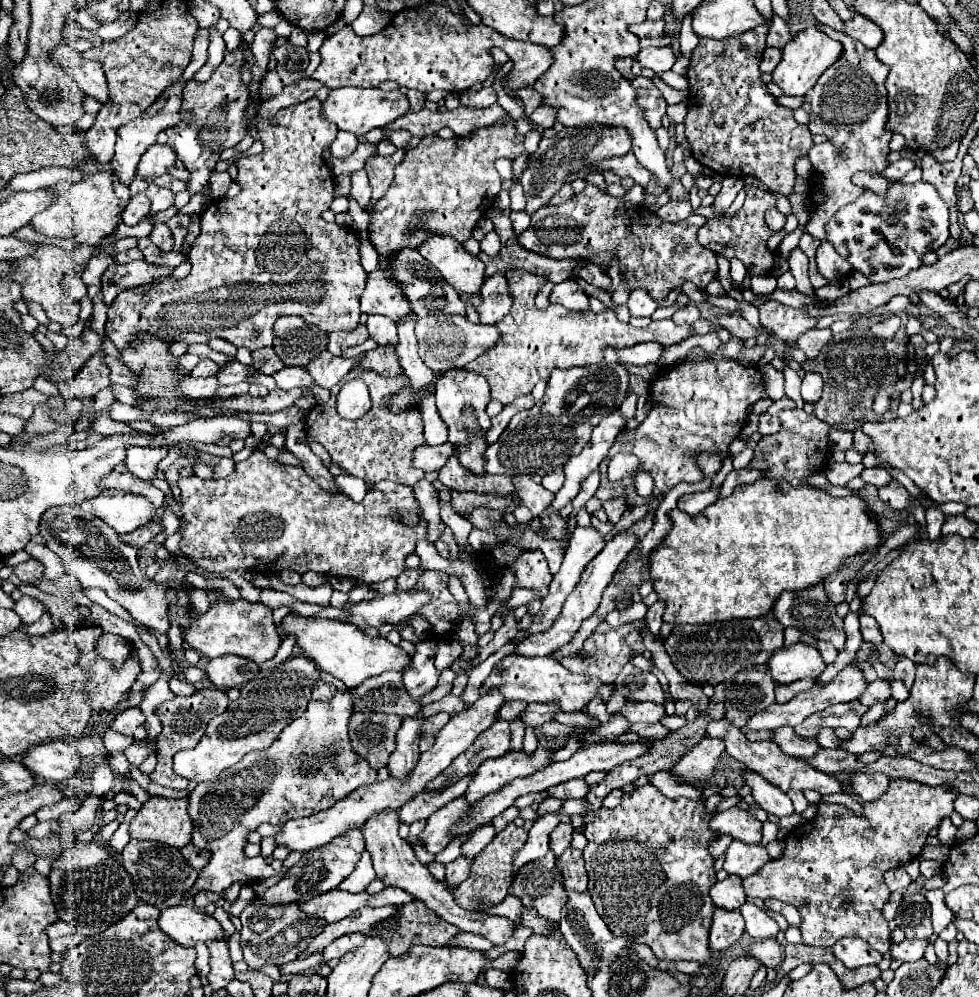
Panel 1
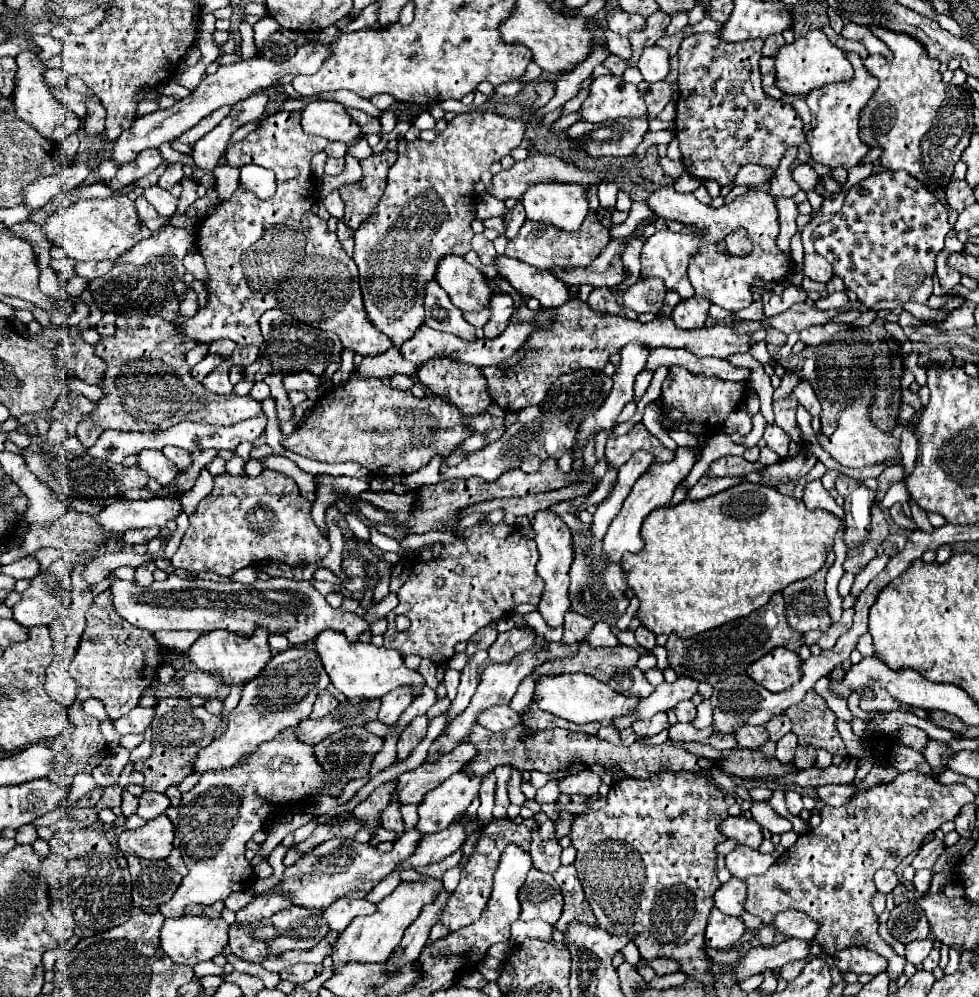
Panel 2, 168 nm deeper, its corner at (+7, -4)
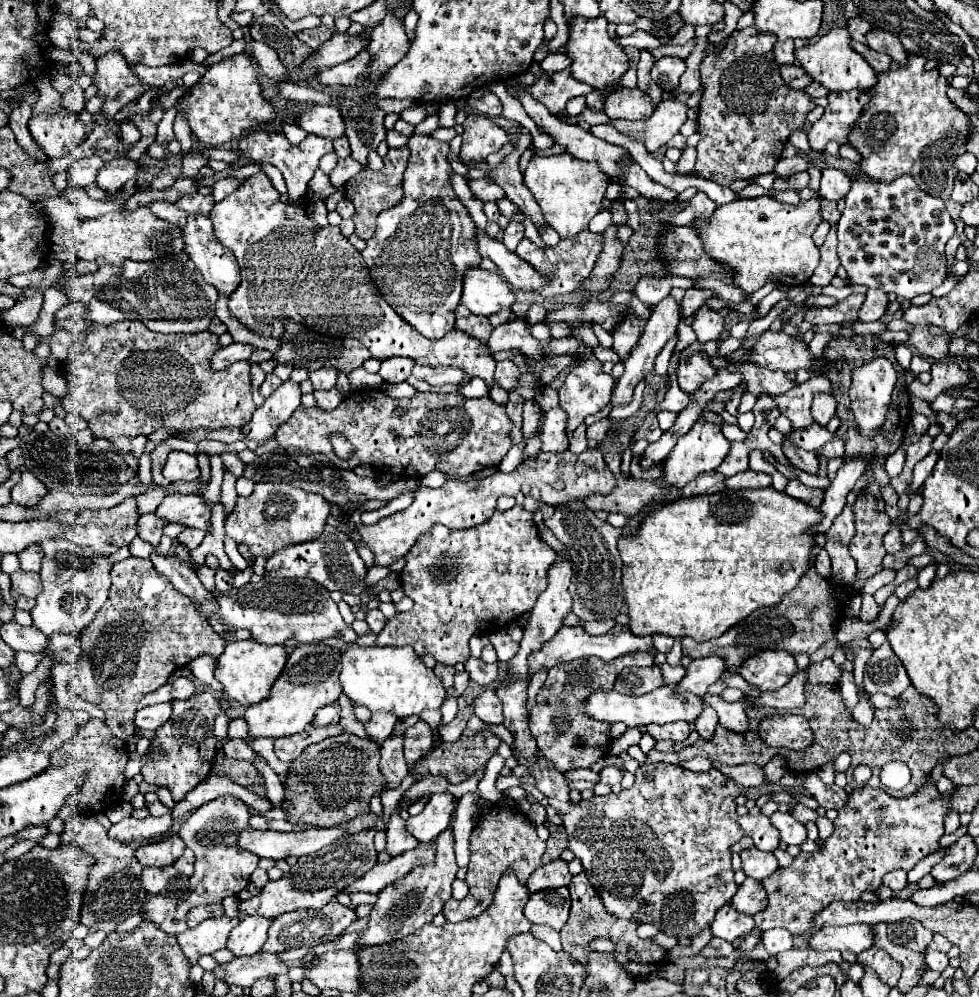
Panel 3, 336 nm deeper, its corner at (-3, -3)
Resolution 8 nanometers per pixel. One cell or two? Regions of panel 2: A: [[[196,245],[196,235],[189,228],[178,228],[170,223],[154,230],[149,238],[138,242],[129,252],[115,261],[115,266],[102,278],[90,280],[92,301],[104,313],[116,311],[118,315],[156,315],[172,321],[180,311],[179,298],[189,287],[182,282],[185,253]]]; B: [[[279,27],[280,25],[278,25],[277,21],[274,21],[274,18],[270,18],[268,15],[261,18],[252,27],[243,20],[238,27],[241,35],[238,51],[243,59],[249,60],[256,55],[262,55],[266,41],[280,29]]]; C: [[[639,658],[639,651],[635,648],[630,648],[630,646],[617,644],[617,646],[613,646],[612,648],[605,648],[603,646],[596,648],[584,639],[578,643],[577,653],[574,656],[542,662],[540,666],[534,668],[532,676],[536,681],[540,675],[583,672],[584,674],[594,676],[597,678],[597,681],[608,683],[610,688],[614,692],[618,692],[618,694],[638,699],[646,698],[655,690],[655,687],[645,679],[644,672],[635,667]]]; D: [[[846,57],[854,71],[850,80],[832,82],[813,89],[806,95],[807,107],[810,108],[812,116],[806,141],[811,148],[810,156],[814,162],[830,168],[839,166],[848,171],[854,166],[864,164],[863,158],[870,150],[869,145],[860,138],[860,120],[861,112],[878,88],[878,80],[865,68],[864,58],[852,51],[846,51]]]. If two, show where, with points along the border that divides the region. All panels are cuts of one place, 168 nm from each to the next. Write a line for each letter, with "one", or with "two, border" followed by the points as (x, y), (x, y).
A: one
B: two, border (252, 26), (253, 48), (258, 54)
C: two, border (634, 667), (623, 668), (617, 671), (608, 682)
D: one

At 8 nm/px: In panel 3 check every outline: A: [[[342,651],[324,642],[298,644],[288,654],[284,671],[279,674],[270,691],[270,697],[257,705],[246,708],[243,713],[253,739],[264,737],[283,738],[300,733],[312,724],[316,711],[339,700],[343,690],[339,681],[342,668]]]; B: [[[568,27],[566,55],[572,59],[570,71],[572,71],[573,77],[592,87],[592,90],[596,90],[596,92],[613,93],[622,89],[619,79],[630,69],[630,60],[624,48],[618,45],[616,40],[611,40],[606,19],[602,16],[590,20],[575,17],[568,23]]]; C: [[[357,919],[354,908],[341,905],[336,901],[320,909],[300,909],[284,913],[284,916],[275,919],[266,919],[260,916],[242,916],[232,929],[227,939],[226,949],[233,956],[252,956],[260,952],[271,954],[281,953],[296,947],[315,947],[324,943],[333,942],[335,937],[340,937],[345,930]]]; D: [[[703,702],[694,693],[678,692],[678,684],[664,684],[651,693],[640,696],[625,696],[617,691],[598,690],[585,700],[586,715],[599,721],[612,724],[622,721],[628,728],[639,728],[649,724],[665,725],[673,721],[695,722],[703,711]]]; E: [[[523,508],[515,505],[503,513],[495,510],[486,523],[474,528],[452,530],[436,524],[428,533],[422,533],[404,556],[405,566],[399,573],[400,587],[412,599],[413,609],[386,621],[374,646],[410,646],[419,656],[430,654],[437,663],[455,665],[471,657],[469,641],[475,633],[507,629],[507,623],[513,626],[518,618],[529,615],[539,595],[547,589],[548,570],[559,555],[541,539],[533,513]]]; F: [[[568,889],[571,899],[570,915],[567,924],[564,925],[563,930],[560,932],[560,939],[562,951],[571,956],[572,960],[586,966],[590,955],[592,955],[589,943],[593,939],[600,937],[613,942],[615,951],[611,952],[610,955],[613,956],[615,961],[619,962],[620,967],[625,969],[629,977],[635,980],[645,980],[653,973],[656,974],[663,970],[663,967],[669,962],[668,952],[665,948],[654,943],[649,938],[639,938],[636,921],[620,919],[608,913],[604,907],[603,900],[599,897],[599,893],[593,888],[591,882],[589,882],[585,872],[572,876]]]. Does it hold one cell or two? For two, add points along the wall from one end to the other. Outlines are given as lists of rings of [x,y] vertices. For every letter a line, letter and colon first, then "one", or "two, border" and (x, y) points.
A: one
B: one
C: two, border (272, 920), (267, 929), (267, 937), (260, 949), (261, 951)
D: one
E: one
F: one

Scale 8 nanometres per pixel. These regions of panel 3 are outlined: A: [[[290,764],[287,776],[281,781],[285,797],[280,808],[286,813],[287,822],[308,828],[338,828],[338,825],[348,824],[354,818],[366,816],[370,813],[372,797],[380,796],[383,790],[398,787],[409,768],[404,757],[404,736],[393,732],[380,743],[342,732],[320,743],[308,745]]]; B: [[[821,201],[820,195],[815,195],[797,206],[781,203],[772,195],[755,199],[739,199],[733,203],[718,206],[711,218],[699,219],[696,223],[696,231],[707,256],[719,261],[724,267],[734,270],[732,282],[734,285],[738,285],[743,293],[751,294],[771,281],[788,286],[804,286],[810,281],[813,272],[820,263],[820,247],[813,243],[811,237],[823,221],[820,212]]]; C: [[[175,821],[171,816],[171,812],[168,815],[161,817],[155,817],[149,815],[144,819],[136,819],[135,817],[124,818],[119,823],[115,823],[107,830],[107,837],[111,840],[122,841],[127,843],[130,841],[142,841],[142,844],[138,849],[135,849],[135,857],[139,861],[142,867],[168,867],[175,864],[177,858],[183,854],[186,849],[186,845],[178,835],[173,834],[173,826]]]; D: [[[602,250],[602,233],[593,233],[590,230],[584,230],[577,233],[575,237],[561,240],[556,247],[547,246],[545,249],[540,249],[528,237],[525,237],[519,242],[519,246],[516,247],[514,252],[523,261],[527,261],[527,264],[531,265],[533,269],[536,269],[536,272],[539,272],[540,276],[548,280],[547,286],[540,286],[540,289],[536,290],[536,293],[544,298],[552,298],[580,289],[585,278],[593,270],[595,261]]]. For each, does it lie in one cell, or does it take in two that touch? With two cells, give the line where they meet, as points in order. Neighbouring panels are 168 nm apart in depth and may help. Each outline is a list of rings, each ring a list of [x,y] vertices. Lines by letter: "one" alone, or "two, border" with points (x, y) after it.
A: two, border (379, 743), (378, 769), (385, 778), (386, 789)
B: one
C: two, border (172, 834), (158, 839), (144, 843)
D: one

